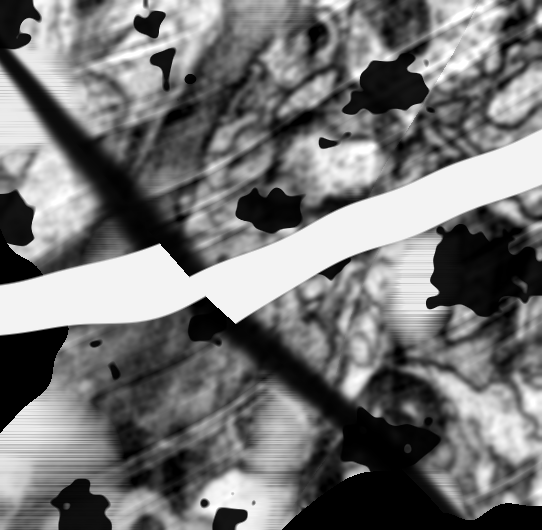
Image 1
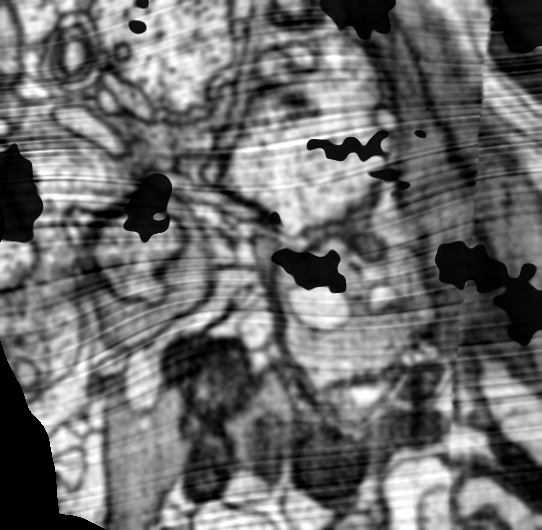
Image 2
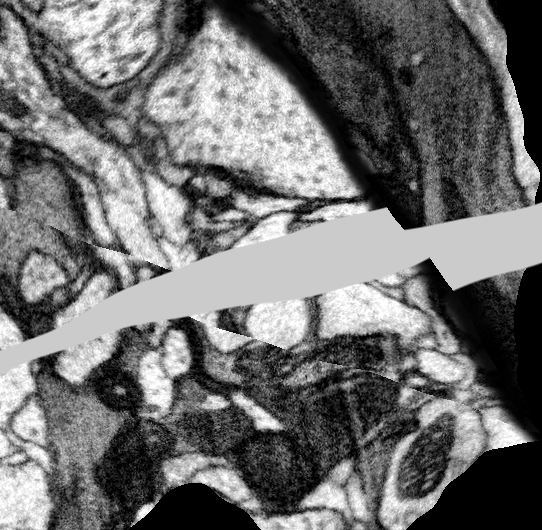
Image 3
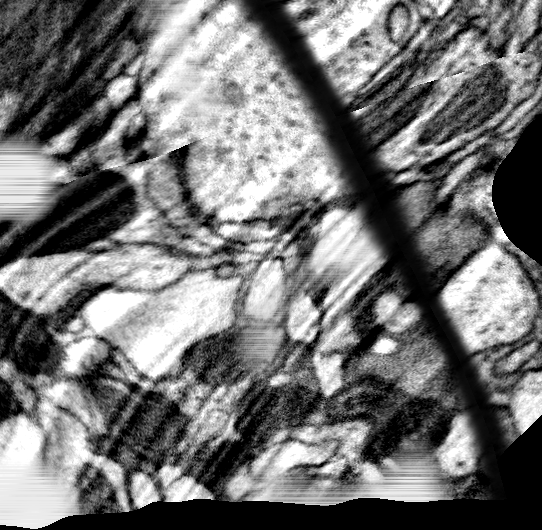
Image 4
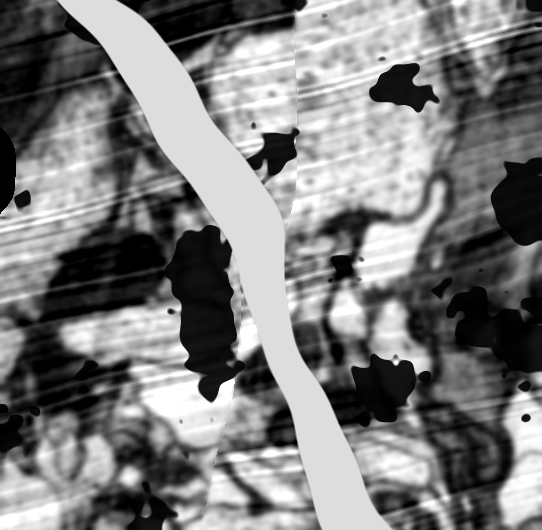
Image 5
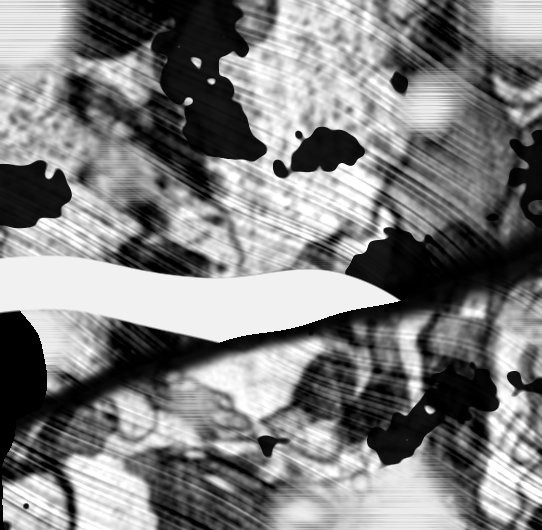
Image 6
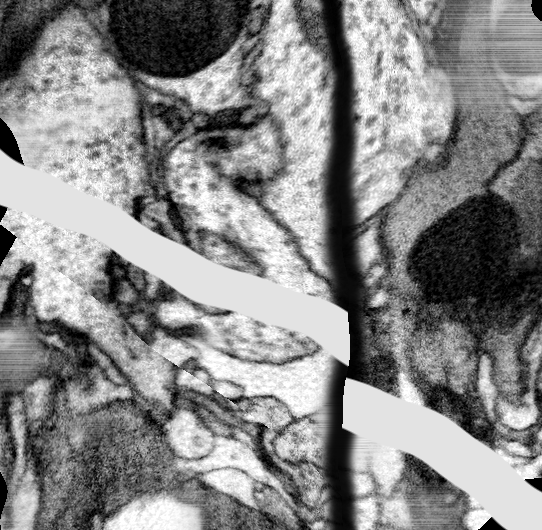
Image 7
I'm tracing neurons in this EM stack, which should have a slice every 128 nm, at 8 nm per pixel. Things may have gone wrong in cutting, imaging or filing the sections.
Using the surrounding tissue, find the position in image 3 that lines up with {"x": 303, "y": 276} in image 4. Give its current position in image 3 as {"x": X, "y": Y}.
{"x": 229, "y": 320}

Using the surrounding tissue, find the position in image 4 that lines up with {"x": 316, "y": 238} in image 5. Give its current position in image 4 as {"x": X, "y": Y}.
{"x": 270, "y": 240}

